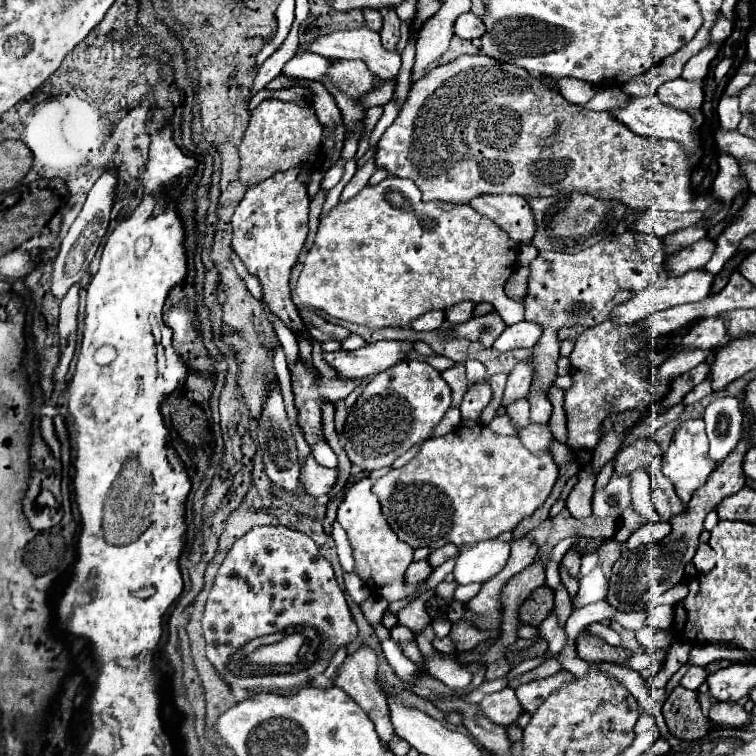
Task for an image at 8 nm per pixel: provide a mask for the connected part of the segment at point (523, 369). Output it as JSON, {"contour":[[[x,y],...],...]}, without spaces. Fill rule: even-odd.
{"contour":[[[527,359],[521,361],[519,365],[515,365],[515,369],[507,377],[507,387],[505,387],[505,395],[503,395],[503,405],[505,407],[511,401],[515,401],[519,397],[525,397],[529,393],[531,373],[533,373],[533,367],[531,367],[531,363]]]}

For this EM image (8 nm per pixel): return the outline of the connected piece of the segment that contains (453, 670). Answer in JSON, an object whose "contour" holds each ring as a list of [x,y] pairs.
{"contour":[[[425,657],[425,667],[429,675],[443,681],[453,691],[465,691],[471,685],[469,671],[461,669],[455,659],[437,659],[437,657]]]}

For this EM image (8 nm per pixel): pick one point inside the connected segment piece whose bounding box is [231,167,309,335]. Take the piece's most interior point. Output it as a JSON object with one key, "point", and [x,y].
{"point":[270,225]}

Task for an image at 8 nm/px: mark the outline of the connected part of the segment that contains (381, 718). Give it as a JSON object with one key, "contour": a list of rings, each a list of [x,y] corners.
{"contour":[[[359,649],[351,657],[345,659],[345,663],[339,669],[339,677],[335,679],[335,685],[341,687],[345,693],[349,693],[371,717],[375,723],[375,729],[385,745],[389,745],[393,737],[393,725],[389,717],[387,697],[377,685],[377,655],[373,649]]]}

